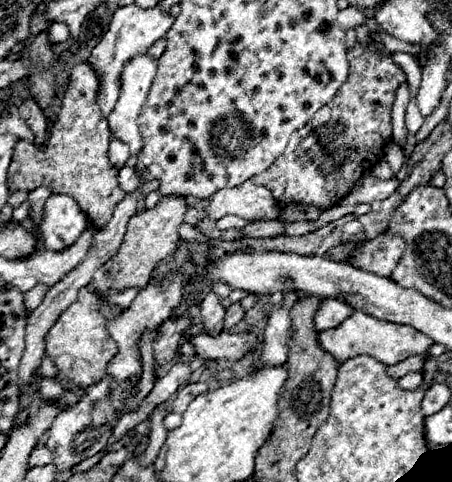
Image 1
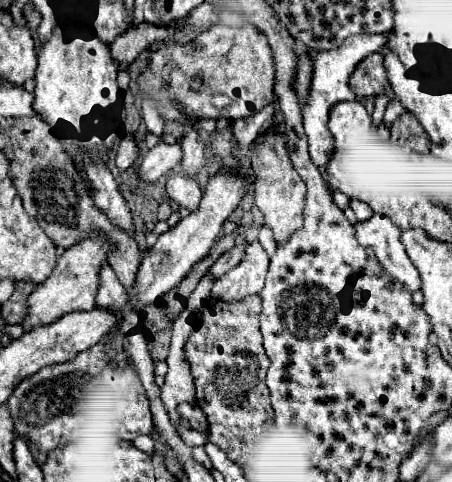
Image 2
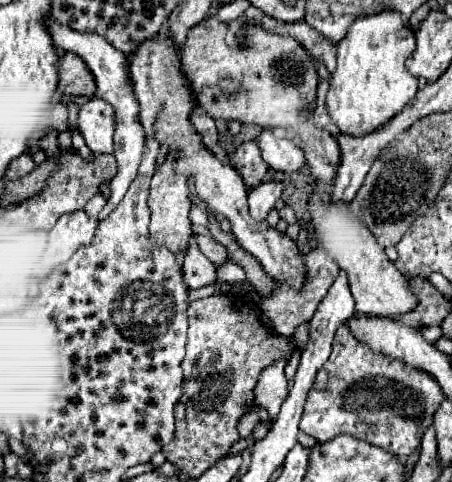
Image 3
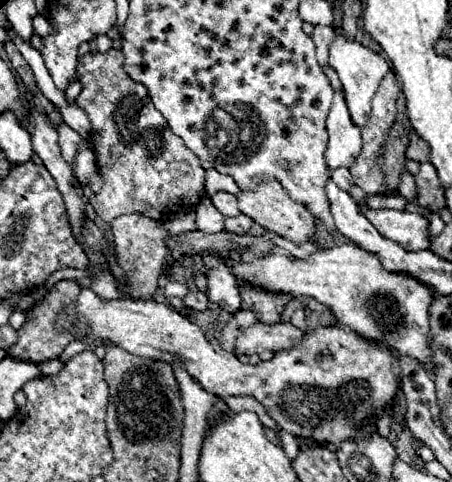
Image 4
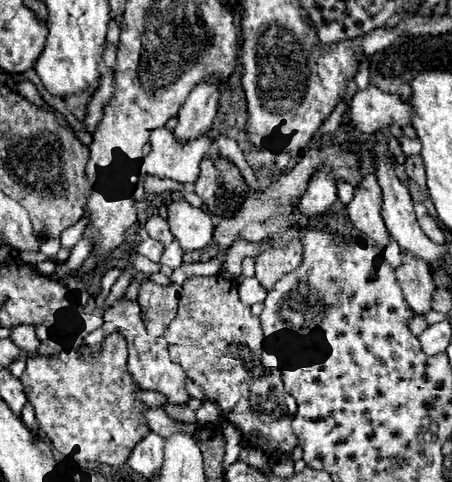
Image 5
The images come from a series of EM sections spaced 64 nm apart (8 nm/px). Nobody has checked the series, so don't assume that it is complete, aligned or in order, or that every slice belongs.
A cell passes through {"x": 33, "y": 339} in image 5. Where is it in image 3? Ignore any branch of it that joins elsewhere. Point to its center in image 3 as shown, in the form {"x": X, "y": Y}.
{"x": 451, "y": 328}

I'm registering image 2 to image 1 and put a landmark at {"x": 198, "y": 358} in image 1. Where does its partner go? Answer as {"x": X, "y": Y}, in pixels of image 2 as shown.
{"x": 153, "y": 146}

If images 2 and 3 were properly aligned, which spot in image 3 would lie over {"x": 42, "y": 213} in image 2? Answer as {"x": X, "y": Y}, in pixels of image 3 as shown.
{"x": 409, "y": 213}

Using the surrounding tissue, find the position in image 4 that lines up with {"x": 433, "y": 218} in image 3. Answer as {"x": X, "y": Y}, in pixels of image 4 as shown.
{"x": 95, "y": 405}

